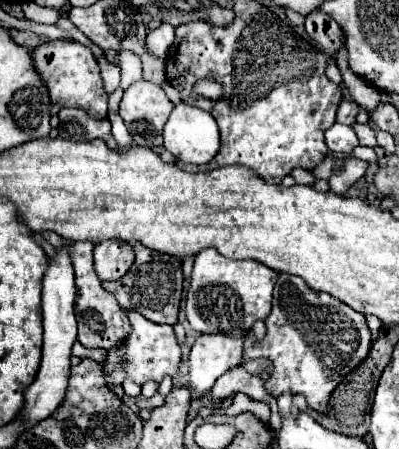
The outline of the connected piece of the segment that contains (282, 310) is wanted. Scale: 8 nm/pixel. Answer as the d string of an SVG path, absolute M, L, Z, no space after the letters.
M280 274L274 286L272 312L264 324L266 336L260 342L250 342L250 334L244 338L244 362L268 358L274 372L266 380L266 390L276 398L282 392L304 394L308 406L320 414L328 412L328 400L334 388L368 358L372 348L364 314L326 292L314 292L302 278L290 274Z

